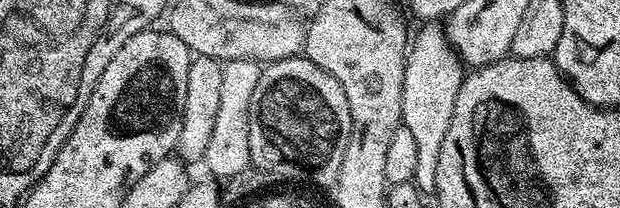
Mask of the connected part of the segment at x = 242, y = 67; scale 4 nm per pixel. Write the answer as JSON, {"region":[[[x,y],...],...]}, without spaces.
{"region":[[[246,58],[223,64],[222,99],[219,100],[214,131],[203,159],[203,164],[212,173],[210,175],[216,179],[237,176],[250,167],[250,104],[262,69],[260,63]]]}

